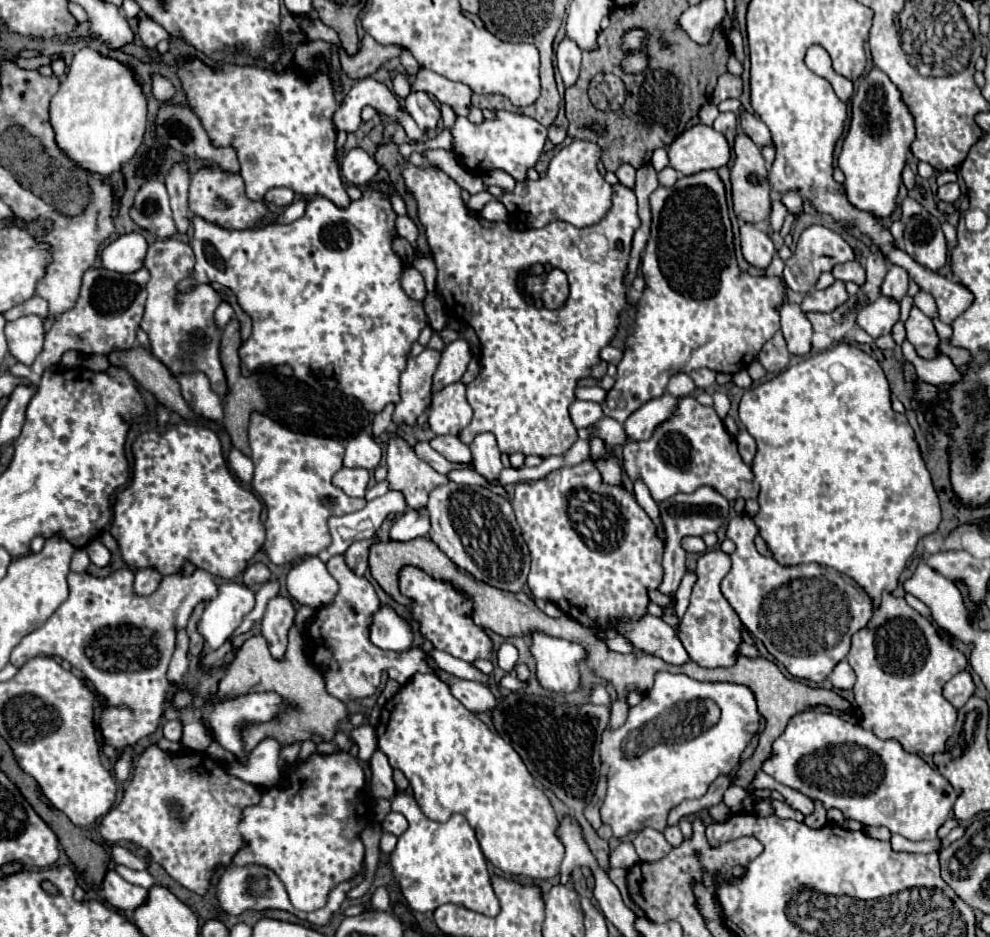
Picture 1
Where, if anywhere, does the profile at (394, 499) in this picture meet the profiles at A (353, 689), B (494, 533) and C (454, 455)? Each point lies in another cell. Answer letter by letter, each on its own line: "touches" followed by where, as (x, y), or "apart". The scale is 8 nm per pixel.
A: touches (333, 555)
B: apart
C: apart

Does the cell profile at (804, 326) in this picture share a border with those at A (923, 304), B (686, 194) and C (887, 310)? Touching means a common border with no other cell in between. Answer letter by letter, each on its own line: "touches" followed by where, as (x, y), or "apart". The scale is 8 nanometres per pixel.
A: apart
B: touches (779, 315)
C: apart

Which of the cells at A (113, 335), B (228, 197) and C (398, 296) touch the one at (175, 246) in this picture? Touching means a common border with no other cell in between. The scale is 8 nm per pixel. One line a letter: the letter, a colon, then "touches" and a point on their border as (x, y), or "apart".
A: touches (146, 294)
B: apart
C: touches (190, 274)

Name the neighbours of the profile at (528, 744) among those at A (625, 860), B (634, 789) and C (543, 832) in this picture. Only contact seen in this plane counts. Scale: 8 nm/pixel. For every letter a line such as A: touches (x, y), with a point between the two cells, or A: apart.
A: touches (615, 867)
B: touches (598, 749)
C: touches (517, 754)

